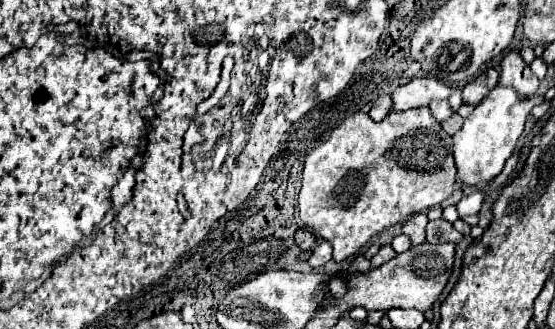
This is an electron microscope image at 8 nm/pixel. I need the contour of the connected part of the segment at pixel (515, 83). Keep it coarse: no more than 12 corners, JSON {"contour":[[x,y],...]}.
{"contour":[[517,50],[501,60],[499,84],[521,96],[537,92],[539,80]]}

